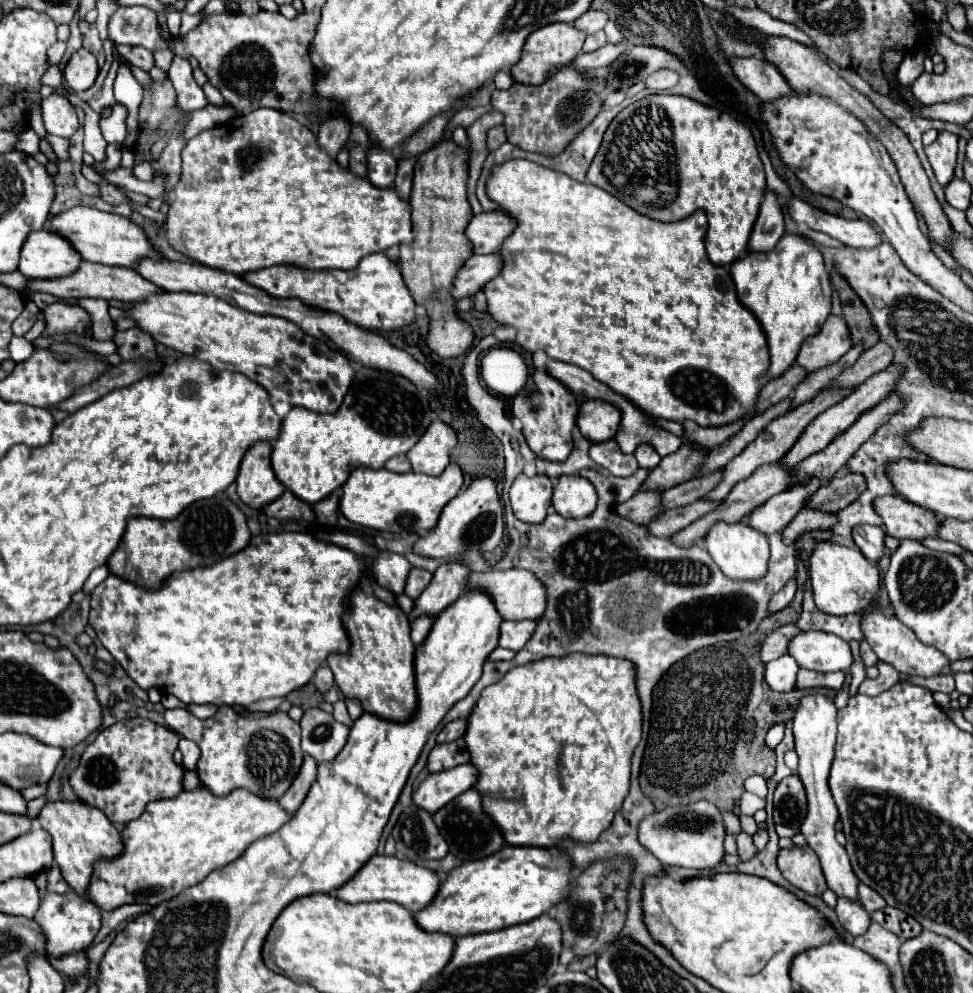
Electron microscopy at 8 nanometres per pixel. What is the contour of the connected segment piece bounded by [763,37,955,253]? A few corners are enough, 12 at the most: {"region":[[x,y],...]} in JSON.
{"region":[[767,37],[765,59],[797,93],[845,107],[887,149],[929,237],[953,225],[907,135],[809,47]]}

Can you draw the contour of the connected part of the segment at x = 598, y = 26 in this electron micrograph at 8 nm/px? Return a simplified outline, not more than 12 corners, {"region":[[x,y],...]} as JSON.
{"region":[[591,9],[575,21],[585,33],[597,33],[605,27],[607,15]]}

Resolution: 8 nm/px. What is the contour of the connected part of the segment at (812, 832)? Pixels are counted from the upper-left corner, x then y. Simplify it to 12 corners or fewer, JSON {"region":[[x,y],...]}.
{"region":[[807,695],[793,717],[801,823],[829,889],[857,899],[859,879],[835,839],[829,791],[837,709]]}

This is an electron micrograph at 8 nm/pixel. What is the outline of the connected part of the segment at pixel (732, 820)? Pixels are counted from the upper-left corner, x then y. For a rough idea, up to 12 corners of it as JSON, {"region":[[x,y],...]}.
{"region":[[723,811],[727,833],[739,835],[741,821],[737,815]]}

